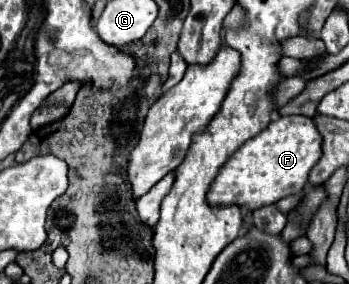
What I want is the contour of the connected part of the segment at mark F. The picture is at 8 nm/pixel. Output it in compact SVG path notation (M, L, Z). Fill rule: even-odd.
M288 115L270 121L270 125L248 139L234 157L224 165L224 171L214 179L208 201L212 205L246 205L250 211L256 207L272 205L282 197L296 195L308 183L308 173L322 157L322 137L316 129L314 117Z

